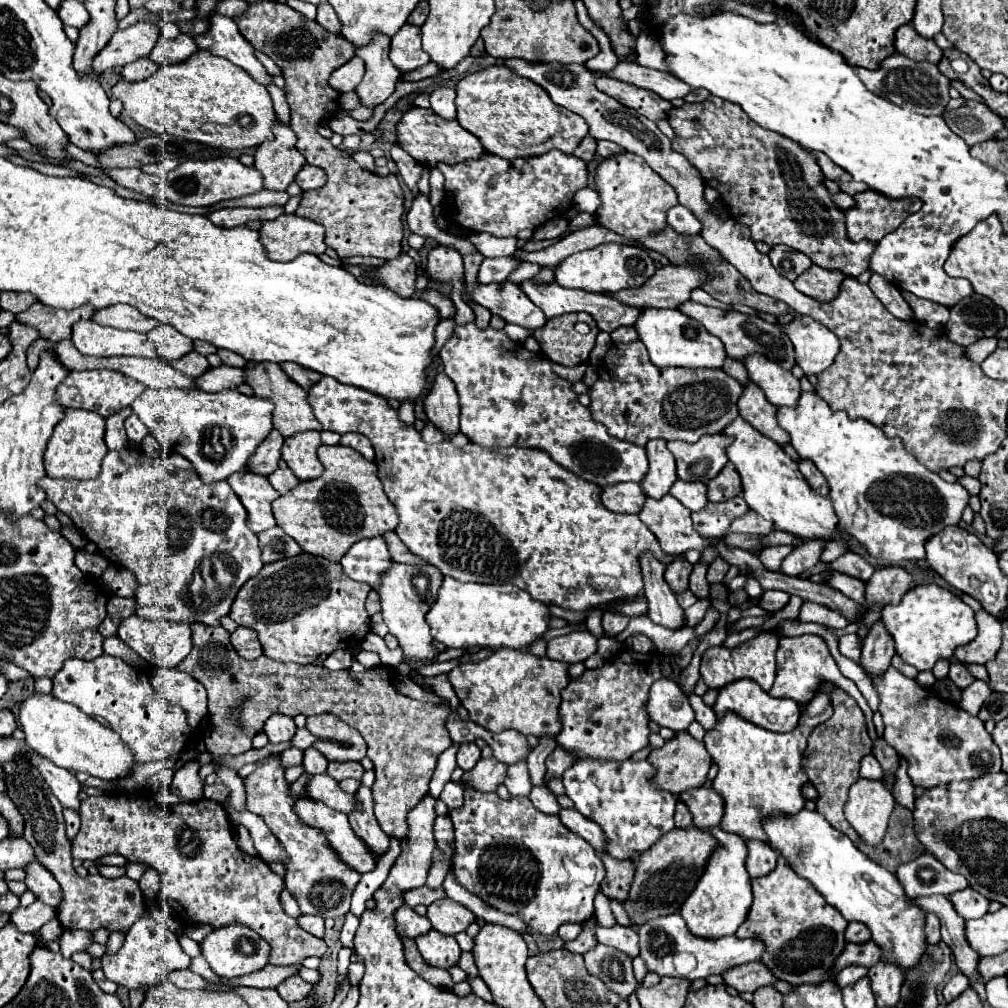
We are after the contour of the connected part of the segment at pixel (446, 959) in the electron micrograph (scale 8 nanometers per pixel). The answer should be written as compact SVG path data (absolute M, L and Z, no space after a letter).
M430 931L422 937L418 937L416 943L418 943L418 949L420 949L424 961L432 967L450 969L450 967L458 965L458 961L460 961L462 951L454 937L446 937L436 931Z

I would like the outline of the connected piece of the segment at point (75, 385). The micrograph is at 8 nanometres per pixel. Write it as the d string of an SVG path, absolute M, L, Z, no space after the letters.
M72 371L62 385L58 387L58 401L64 407L72 407L72 409L88 409L94 411L102 417L110 417L114 413L118 413L120 409L132 405L132 401L136 397L140 397L144 391L144 385L118 373L118 371Z

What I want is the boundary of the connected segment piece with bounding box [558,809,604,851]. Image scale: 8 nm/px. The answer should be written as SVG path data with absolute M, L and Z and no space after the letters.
M562 809L558 817L570 831L586 839L596 851L604 851L604 833L600 833L600 825L592 823L588 817L582 817L576 809Z

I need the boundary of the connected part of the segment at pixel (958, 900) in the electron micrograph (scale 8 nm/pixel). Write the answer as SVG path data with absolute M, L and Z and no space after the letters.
M970 887L948 895L948 901L952 901L956 913L962 915L962 919L980 919L980 917L984 917L988 913L988 903L990 903L986 897L982 897L980 893L976 893Z

